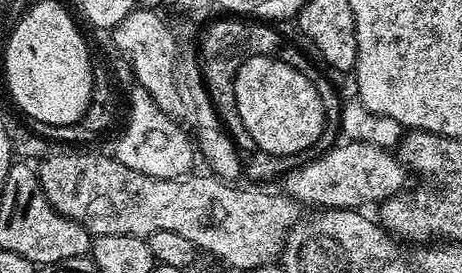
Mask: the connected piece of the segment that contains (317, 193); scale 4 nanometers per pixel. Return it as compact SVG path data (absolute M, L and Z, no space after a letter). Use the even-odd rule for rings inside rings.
M348 141L339 143L331 151L327 151L327 155L323 155L319 159L315 159L311 163L307 163L298 169L292 169L291 172L285 174L283 184L285 184L284 192L292 197L294 201L309 205L321 205L322 210L327 209L355 209L360 210L361 205L365 205L368 201L372 203L380 203L386 201L389 197L395 196L406 188L405 177L407 178L407 170L400 160L392 152L387 151L388 148L382 147L373 141Z

